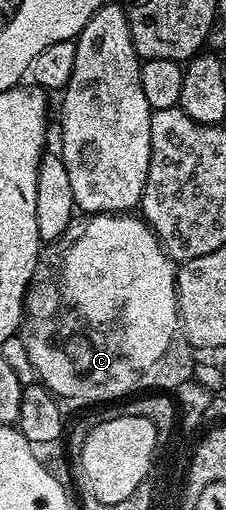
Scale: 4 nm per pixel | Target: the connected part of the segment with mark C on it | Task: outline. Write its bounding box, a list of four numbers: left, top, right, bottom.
[19,213,195,411]

